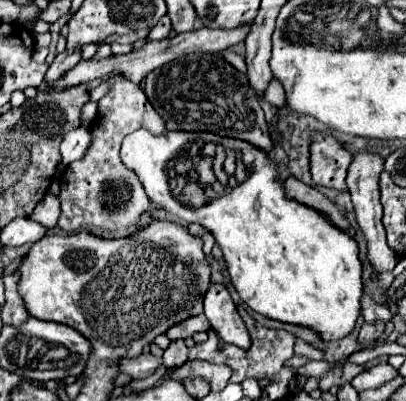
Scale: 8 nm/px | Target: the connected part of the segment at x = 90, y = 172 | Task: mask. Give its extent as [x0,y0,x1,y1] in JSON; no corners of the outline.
[58,75,164,233]

